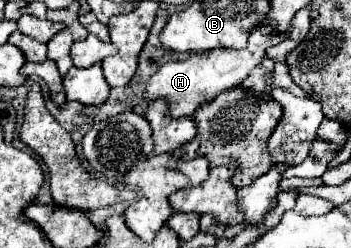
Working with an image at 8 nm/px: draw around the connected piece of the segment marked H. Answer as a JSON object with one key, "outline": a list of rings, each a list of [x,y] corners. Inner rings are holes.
{"outline":[[[270,25],[256,27],[250,37],[248,45],[244,49],[212,49],[200,55],[192,55],[186,61],[170,61],[158,69],[158,73],[150,79],[146,87],[146,95],[142,101],[136,103],[136,109],[140,111],[142,107],[148,107],[154,99],[164,97],[168,101],[172,117],[184,117],[184,115],[194,115],[194,111],[204,103],[210,101],[214,95],[218,95],[224,89],[242,85],[242,81],[250,75],[250,71],[264,59],[266,49],[272,45],[278,45],[282,41],[282,33],[274,33]]]}

